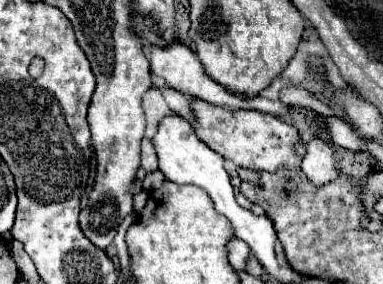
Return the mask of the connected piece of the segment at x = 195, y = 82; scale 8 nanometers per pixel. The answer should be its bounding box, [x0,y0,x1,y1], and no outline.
[149,42,289,116]

